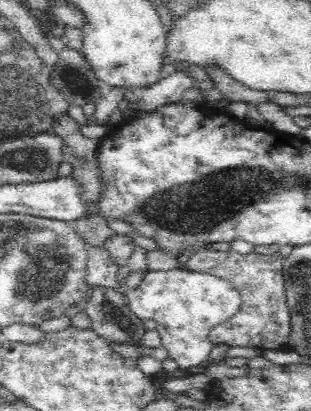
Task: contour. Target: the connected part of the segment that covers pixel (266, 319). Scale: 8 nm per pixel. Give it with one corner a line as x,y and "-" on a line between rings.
198,250
198,252
190,253
190,259
185,264
185,268
190,271
200,271
213,274
218,278
230,281
238,293
240,293
240,309
225,322
213,327
210,331
209,338
213,346
226,344
228,347
241,346
242,348
259,348
263,350
289,350
287,348
288,341
291,340
292,332
292,316
288,309
287,298
285,297
285,278
283,273
282,256
279,252
272,256
264,256
264,254
255,254
254,252
246,254
238,254
236,252
216,252
216,250

